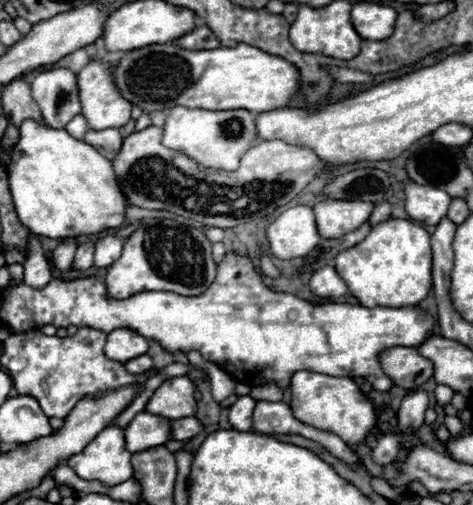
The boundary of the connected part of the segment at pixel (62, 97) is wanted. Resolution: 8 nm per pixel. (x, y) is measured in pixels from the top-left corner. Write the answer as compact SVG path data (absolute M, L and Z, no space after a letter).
M52 67L40 71L32 81L32 97L38 103L44 123L54 129L66 127L66 103L68 123L80 113L76 73L64 67Z

